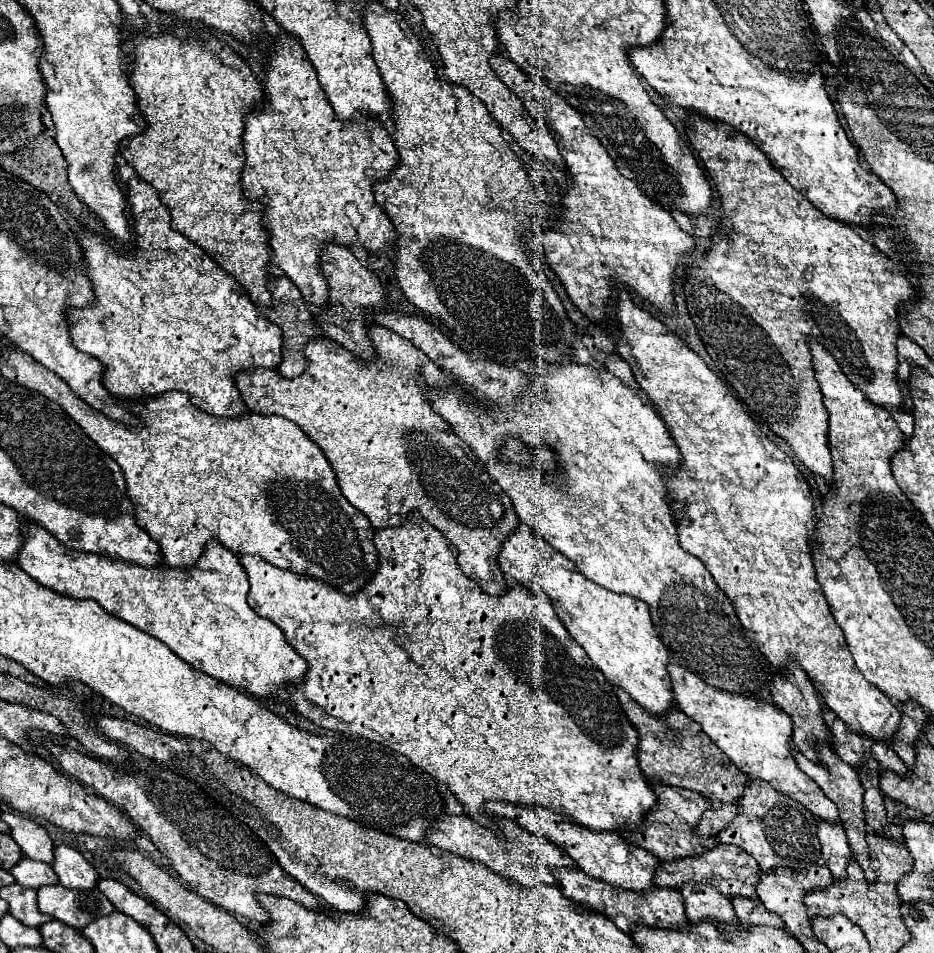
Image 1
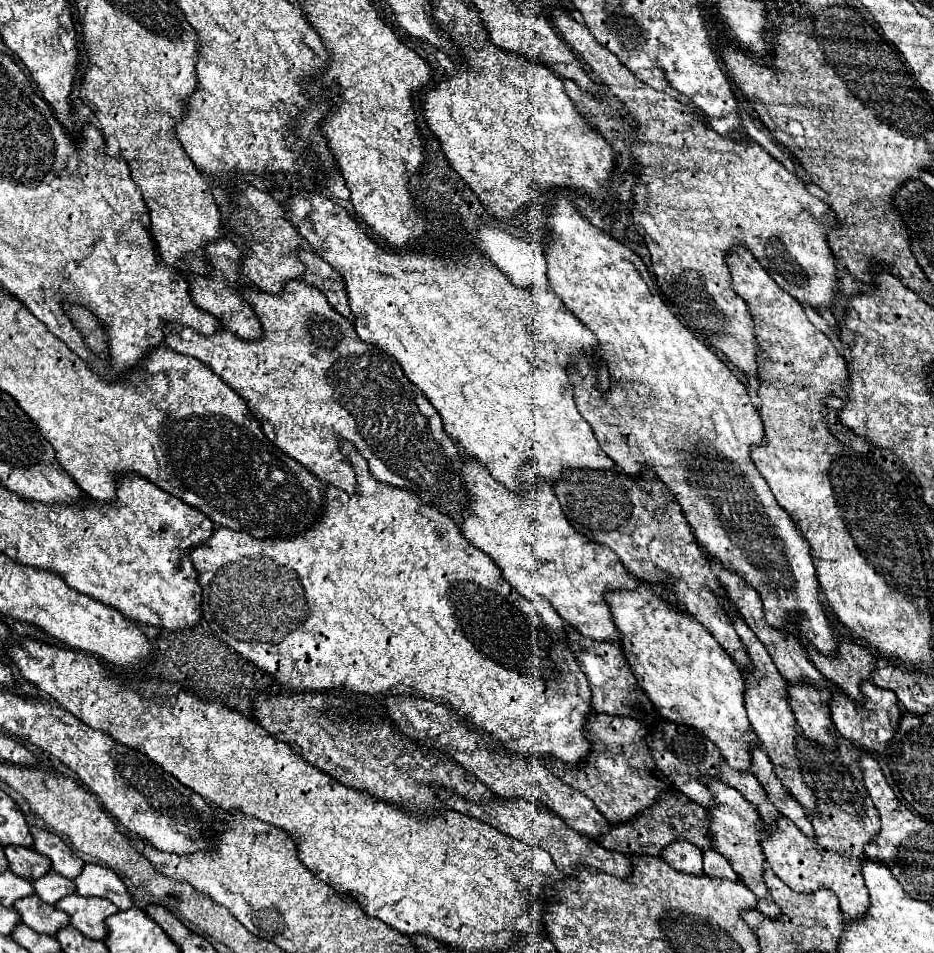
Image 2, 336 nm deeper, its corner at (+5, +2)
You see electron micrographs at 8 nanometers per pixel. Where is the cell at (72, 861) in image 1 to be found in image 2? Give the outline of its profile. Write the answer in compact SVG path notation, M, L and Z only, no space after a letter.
M87 864L81 872L81 876L75 878L77 894L81 896L97 896L111 900L119 910L129 910L133 906L131 894L127 892L121 878L105 866Z

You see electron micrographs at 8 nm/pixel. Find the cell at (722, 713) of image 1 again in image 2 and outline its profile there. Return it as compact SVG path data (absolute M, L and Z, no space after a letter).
M641 582L635 590L609 590L605 602L613 614L621 648L637 684L643 688L655 710L669 722L687 724L701 730L737 770L749 770L749 748L759 746L749 730L743 702L743 676L735 662L709 630L653 594Z

